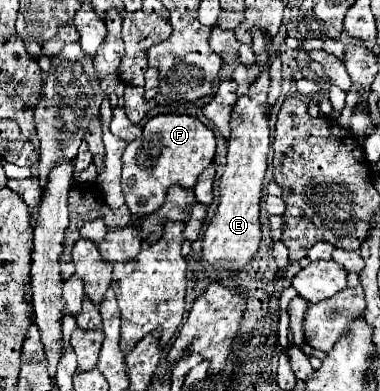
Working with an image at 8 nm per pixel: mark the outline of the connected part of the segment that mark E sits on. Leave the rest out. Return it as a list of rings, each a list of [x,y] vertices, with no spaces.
[[[265,69],[249,87],[245,95],[241,95],[231,113],[231,137],[229,137],[229,153],[223,177],[219,181],[219,209],[205,231],[203,239],[203,259],[211,265],[227,265],[233,271],[245,267],[257,253],[261,241],[261,221],[259,221],[259,201],[263,193],[263,177],[267,169],[269,155],[269,111],[267,111],[267,93],[269,93],[269,69]]]

